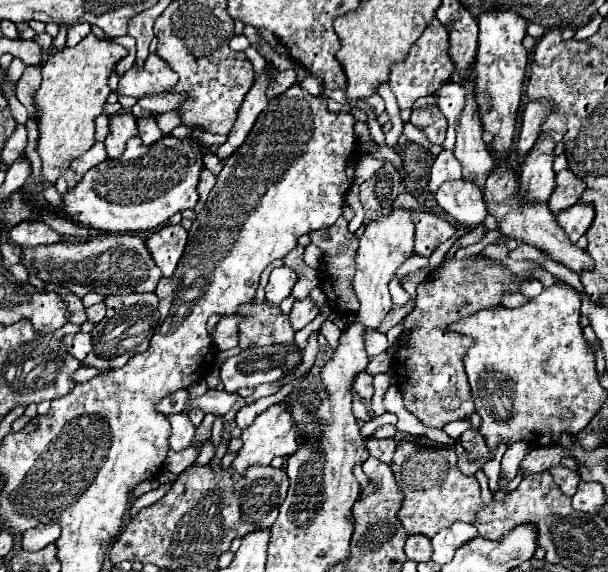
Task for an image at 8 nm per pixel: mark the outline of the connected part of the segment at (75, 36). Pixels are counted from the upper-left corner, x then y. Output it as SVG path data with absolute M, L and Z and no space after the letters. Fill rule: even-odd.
M78 23L78 25L74 25L74 27L70 27L68 29L68 39L66 39L66 45L68 47L74 47L74 45L78 45L86 35L90 33L90 25L86 25L86 23Z

